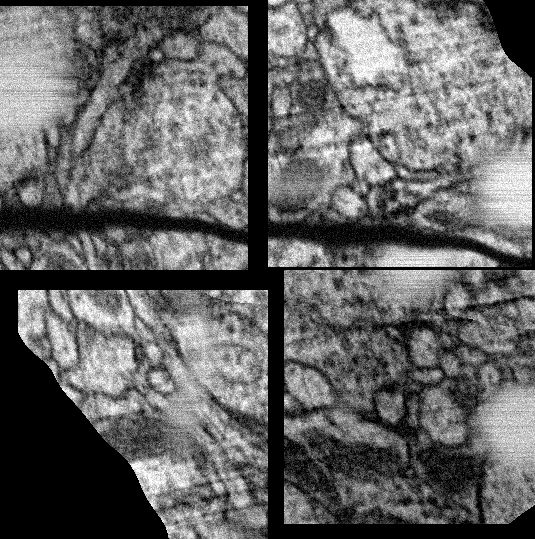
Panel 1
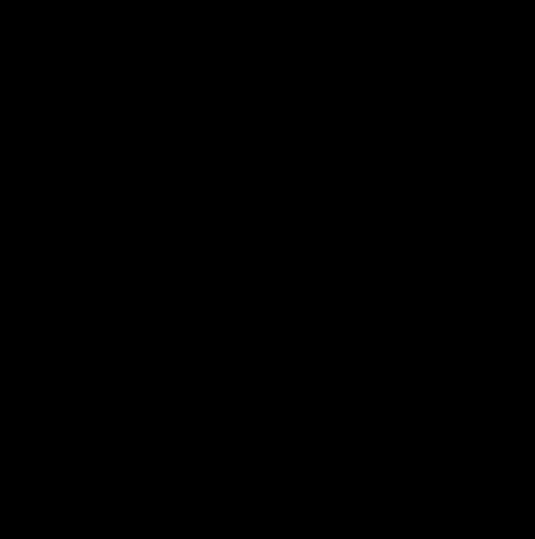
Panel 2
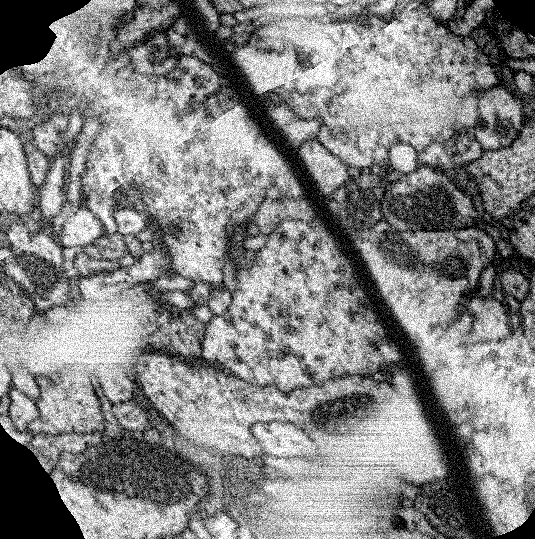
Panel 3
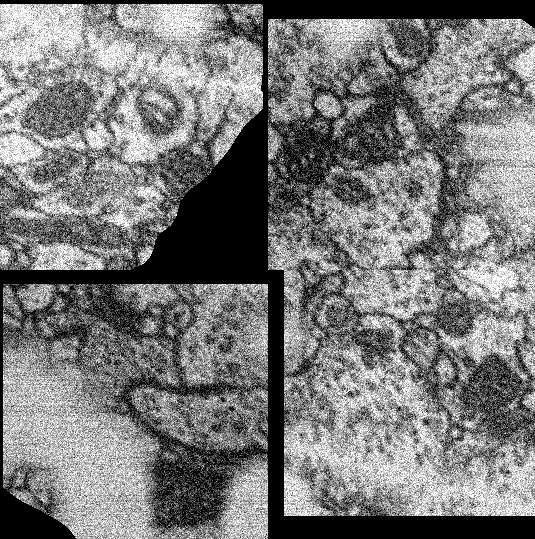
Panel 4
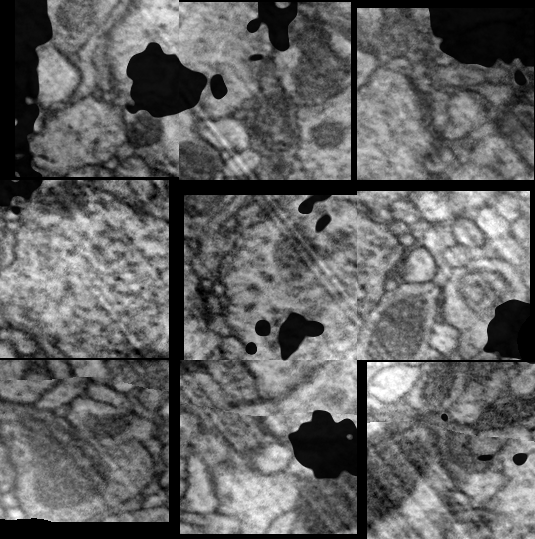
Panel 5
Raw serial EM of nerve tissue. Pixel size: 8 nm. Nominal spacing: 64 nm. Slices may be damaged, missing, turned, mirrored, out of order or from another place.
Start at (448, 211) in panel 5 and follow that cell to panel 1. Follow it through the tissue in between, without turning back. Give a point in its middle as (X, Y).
(456, 299)

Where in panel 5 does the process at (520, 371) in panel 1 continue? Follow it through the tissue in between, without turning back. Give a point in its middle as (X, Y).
(508, 206)

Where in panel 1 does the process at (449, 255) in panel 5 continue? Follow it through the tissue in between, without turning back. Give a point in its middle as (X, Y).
(450, 365)

